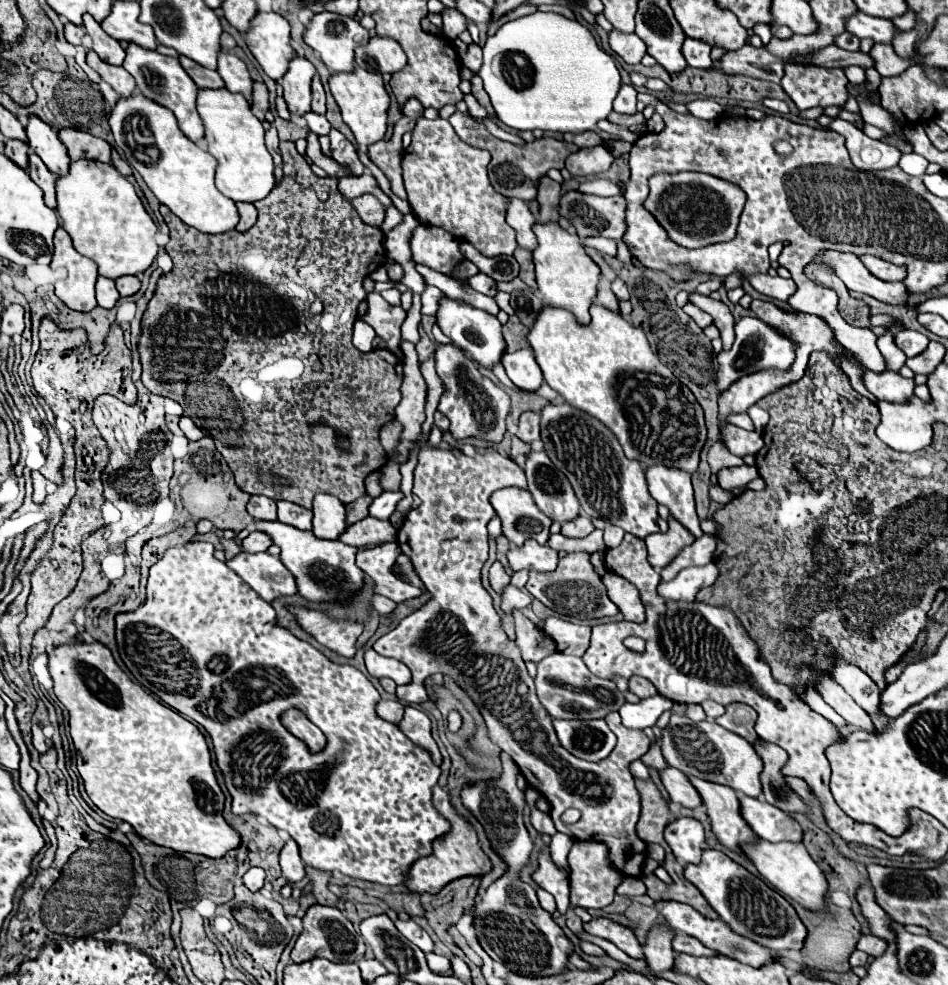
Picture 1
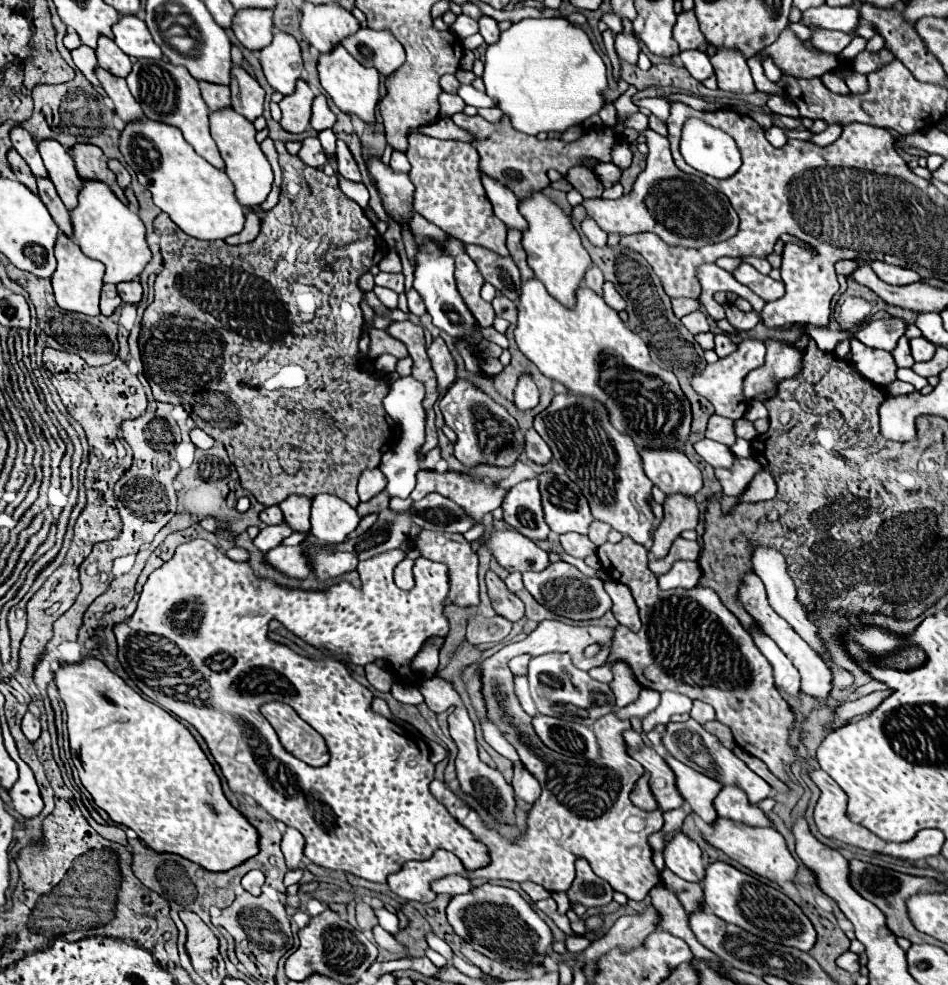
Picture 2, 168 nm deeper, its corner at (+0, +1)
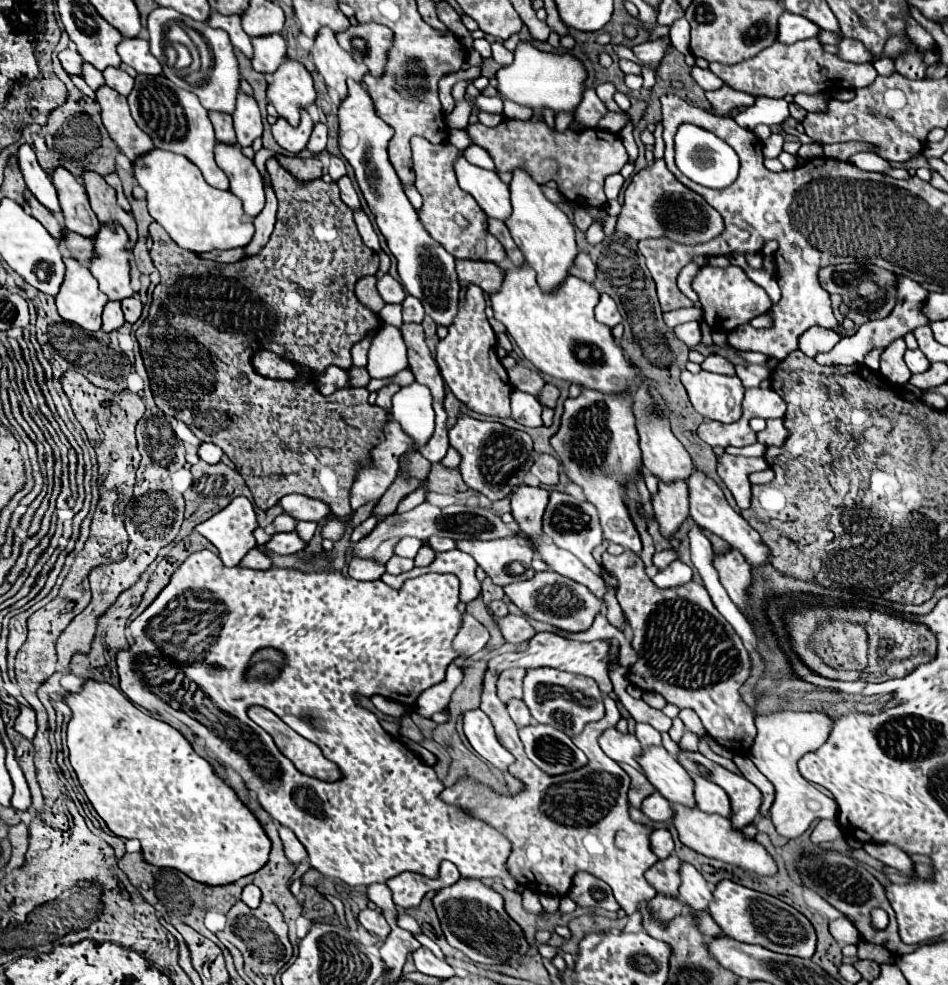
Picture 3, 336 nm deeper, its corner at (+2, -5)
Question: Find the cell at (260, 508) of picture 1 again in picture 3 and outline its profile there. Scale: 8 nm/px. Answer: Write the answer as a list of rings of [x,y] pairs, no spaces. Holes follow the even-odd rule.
[[[282,513],[282,515],[278,515],[276,519],[274,519],[274,529],[276,531],[294,531],[294,527],[296,527],[296,521],[294,519],[290,519],[290,515],[286,515],[286,513]]]

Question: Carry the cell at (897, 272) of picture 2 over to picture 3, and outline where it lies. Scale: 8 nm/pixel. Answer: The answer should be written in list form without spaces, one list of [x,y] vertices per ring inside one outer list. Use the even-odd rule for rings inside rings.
[[[898,277],[894,287],[896,287],[896,307],[892,309],[892,313],[890,313],[886,319],[864,323],[854,335],[842,337],[840,343],[838,343],[830,353],[820,353],[820,355],[816,355],[814,359],[816,359],[818,363],[822,363],[822,365],[854,365],[854,363],[864,363],[866,355],[868,355],[872,349],[876,349],[876,347],[886,349],[886,347],[888,347],[890,343],[894,343],[896,339],[904,337],[906,333],[914,331],[914,329],[920,327],[920,325],[926,325],[928,319],[920,313],[920,305],[922,305],[922,299],[926,299],[928,291],[922,289],[916,281],[912,281],[912,279],[908,279],[908,277]]]

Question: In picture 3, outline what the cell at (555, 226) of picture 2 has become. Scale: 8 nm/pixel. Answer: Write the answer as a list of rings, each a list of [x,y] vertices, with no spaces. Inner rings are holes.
[[[514,171],[514,177],[510,181],[510,193],[512,193],[512,215],[506,221],[506,227],[510,229],[518,249],[524,253],[526,263],[538,273],[540,289],[554,291],[566,281],[574,257],[578,255],[574,225],[564,215],[564,211],[560,211],[554,203],[550,203],[544,197],[540,185],[524,171]]]

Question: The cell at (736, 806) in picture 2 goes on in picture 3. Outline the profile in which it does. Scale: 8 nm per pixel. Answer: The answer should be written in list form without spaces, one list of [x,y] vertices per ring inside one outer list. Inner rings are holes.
[[[692,775],[696,781],[696,803],[698,809],[704,813],[718,813],[722,817],[730,817],[732,815],[732,807],[730,807],[730,797],[726,795],[724,789],[720,789],[716,783],[700,779],[696,775]]]

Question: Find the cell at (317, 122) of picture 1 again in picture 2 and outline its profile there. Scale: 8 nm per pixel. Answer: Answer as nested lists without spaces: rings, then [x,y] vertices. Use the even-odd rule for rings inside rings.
[[[326,129],[326,131],[320,131],[318,133],[318,139],[320,139],[320,143],[322,143],[322,147],[324,147],[324,153],[326,153],[326,157],[330,159],[330,157],[334,157],[336,153],[336,135],[332,133],[332,129]]]

